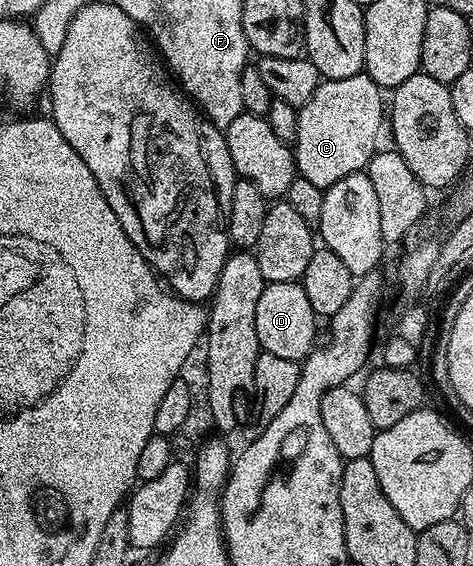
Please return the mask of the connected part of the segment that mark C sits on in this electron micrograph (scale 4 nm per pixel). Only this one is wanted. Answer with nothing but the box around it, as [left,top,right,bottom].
[293,72,385,190]

